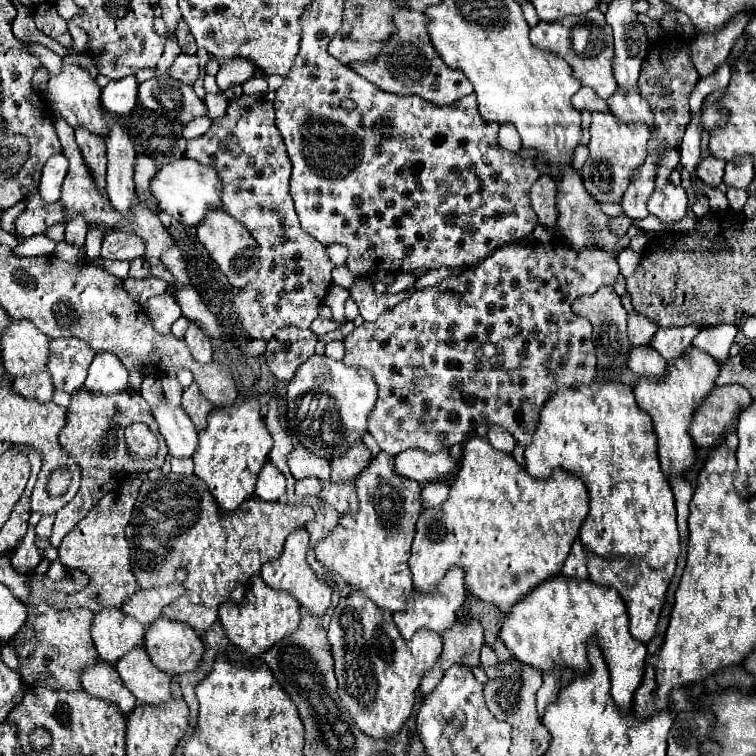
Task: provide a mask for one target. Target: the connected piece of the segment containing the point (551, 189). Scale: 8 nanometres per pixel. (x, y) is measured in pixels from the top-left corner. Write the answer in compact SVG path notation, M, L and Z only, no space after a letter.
M541 175L529 195L539 223L553 229L557 225L557 181L551 175Z

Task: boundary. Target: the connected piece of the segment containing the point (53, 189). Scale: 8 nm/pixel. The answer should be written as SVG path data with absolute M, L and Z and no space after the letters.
M63 153L53 155L45 167L43 167L43 175L41 175L41 185L39 185L39 193L43 197L45 203L55 203L61 197L61 185L63 179L67 175L67 159Z

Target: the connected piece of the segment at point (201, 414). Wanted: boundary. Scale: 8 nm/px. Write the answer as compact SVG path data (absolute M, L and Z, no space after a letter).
M191 383L191 385L185 389L185 393L183 393L183 403L181 403L181 405L183 405L183 409L187 411L187 415L191 417L193 425L197 427L197 431L201 431L201 429L207 427L207 413L213 409L213 405L211 405L207 399L203 399L197 383Z

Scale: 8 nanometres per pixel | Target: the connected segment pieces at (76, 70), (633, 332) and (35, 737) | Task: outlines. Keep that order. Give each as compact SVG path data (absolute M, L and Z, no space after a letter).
M63 61L61 71L51 73L51 77L49 77L47 101L51 103L53 111L59 113L71 127L83 125L91 133L97 133L97 135L107 133L107 123L105 123L103 113L101 113L101 87L97 85L97 81L83 67Z
M629 311L627 315L627 331L631 345L649 345L651 337L657 331L657 325L651 319L645 319L637 311Z
M37 729L37 731L31 735L31 745L33 745L35 749L43 749L43 747L47 747L49 743L51 743L51 735L49 735L47 731Z

